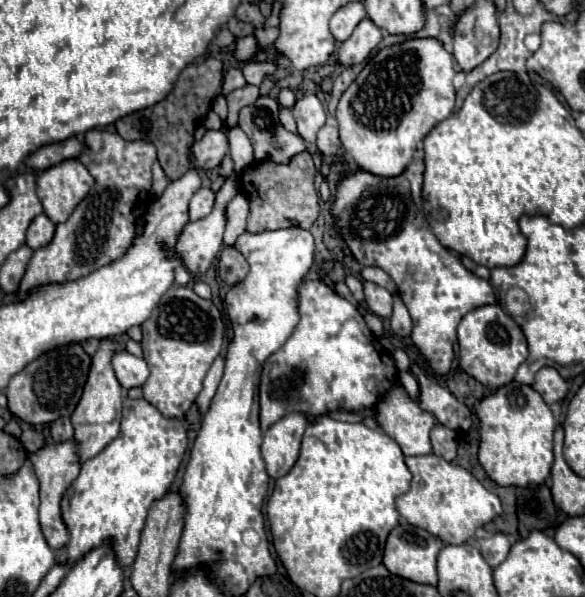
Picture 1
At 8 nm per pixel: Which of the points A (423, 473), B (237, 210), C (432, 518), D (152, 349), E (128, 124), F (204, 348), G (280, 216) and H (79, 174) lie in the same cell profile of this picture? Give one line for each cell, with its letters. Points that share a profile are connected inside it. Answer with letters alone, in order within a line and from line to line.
A C
B
D F
E
G
H

